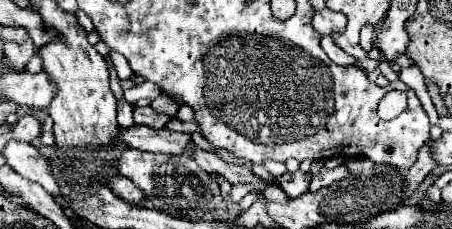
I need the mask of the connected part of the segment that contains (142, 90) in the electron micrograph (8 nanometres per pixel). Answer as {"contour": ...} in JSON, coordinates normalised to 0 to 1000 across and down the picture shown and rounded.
{"contour":[[[321,354],[314,367],[274,393],[274,428],[279,441],[296,450],[314,428],[341,437],[341,428],[347,428],[356,406],[358,402],[350,389],[350,376],[336,367],[336,358]]]}

